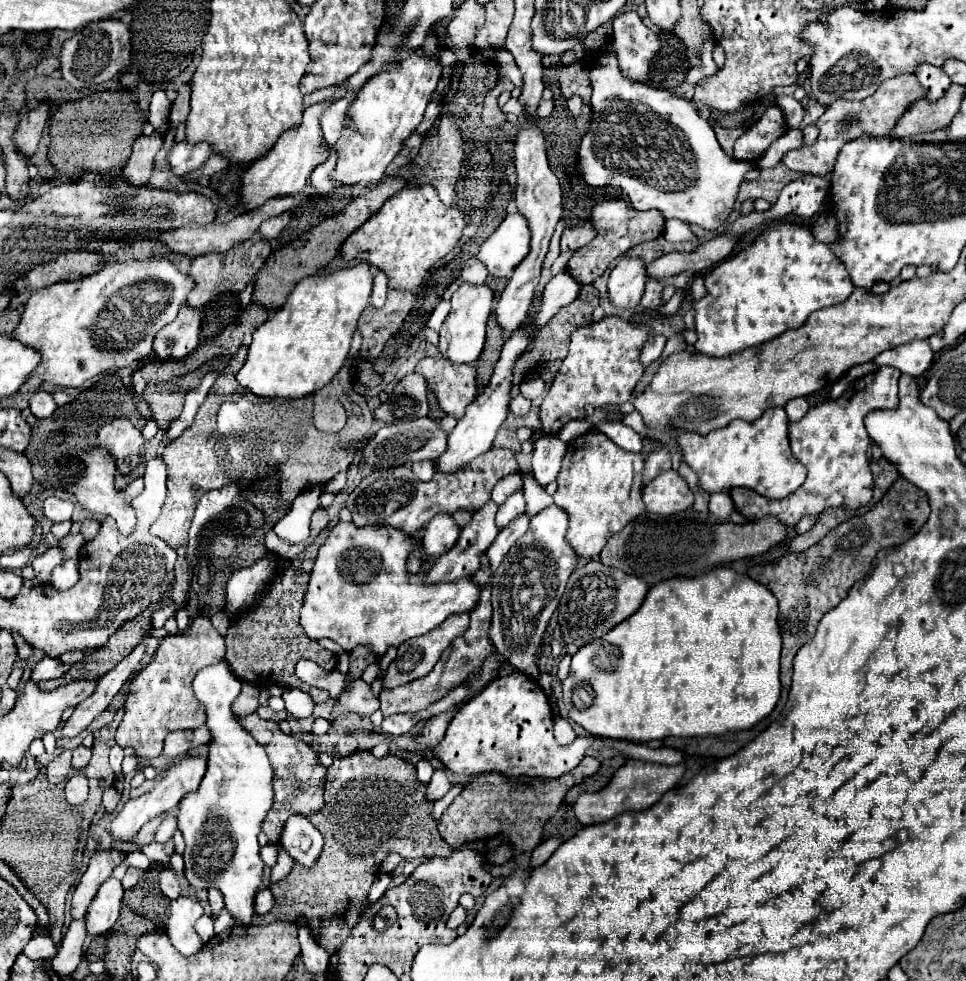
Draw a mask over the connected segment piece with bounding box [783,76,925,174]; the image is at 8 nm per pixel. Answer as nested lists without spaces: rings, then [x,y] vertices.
[[[899,76],[893,80],[885,80],[877,92],[861,102],[849,102],[849,100],[835,100],[827,106],[825,114],[821,116],[816,126],[819,128],[819,138],[813,146],[801,146],[797,150],[789,150],[783,156],[783,164],[791,170],[807,172],[807,174],[825,174],[835,164],[835,158],[841,150],[841,146],[849,140],[855,140],[859,136],[889,136],[891,128],[895,126],[901,112],[917,98],[923,98],[925,92],[911,76]]]

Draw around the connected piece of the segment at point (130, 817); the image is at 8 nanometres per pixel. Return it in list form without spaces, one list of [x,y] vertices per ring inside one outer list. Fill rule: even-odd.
[[[179,758],[173,762],[173,766],[167,770],[167,776],[151,790],[151,792],[145,792],[137,798],[129,798],[123,808],[117,812],[117,816],[113,818],[111,822],[111,840],[113,840],[113,848],[119,848],[119,846],[129,846],[131,844],[131,838],[137,836],[137,832],[149,822],[153,820],[155,816],[159,816],[161,812],[173,812],[177,810],[179,802],[195,792],[205,776],[205,768],[207,768],[207,762],[205,758]]]

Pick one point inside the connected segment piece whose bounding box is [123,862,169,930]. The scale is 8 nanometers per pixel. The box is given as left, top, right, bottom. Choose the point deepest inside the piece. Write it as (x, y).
(147, 899)

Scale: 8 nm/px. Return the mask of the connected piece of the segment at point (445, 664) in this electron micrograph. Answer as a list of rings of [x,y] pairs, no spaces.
[[[485,584],[481,586],[481,596],[477,606],[473,608],[471,614],[471,624],[467,628],[467,632],[459,638],[455,638],[451,642],[451,646],[443,652],[443,656],[439,658],[439,662],[435,664],[435,668],[419,678],[413,680],[401,688],[393,688],[393,690],[381,690],[379,700],[381,700],[381,712],[383,716],[393,716],[393,714],[419,714],[423,710],[427,710],[431,704],[435,704],[437,700],[441,700],[443,696],[447,696],[451,692],[451,688],[457,688],[459,684],[463,684],[469,676],[477,674],[485,662],[485,658],[495,654],[495,646],[489,640],[489,632],[491,632],[491,616],[493,616],[493,608],[491,608],[491,590],[493,584]]]

